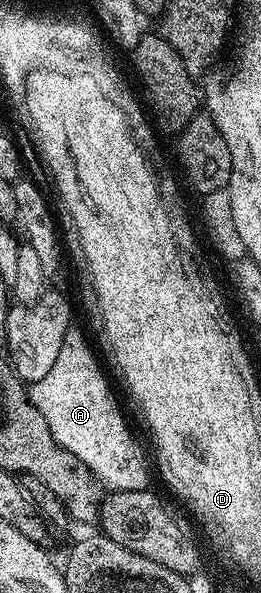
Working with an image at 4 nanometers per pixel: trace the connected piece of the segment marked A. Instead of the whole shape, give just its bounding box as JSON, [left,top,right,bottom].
[30,329,149,492]

